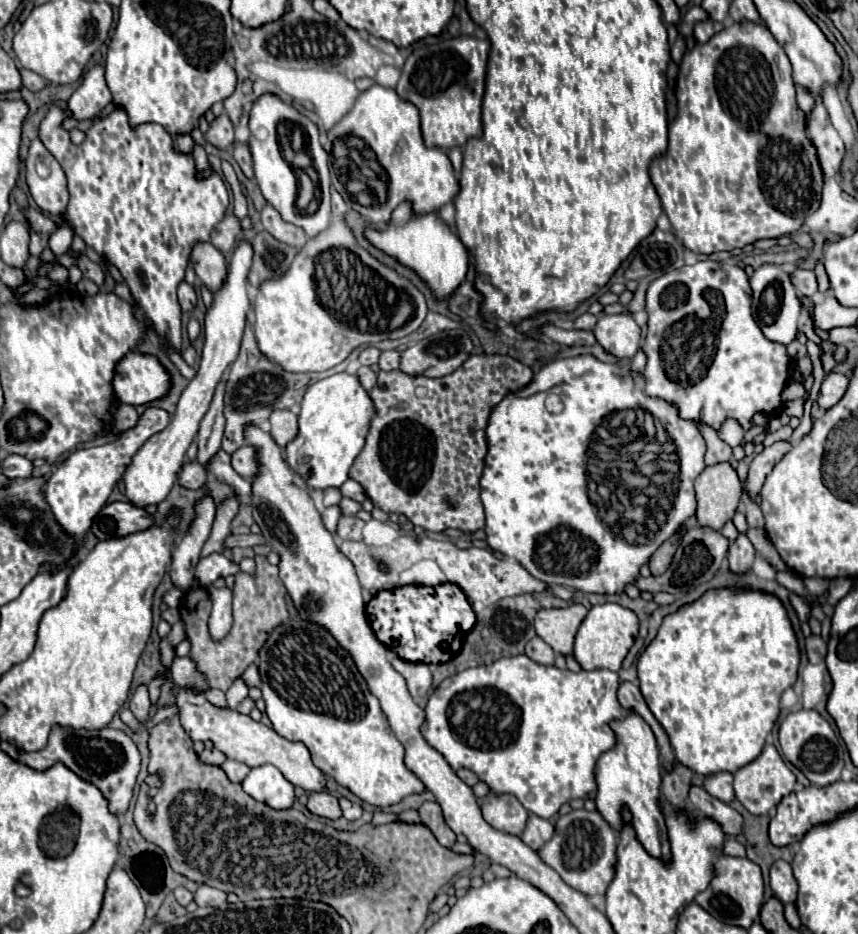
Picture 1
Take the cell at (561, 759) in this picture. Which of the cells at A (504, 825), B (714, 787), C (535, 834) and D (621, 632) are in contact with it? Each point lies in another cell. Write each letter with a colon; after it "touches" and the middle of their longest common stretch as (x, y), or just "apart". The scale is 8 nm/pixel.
A: touches (515, 797)
B: apart
C: touches (539, 816)
D: touches (600, 668)

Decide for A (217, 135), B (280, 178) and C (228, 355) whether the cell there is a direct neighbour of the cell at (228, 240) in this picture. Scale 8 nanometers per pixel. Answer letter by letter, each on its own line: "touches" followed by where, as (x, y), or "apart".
A: apart
B: apart
C: touches (234, 248)

